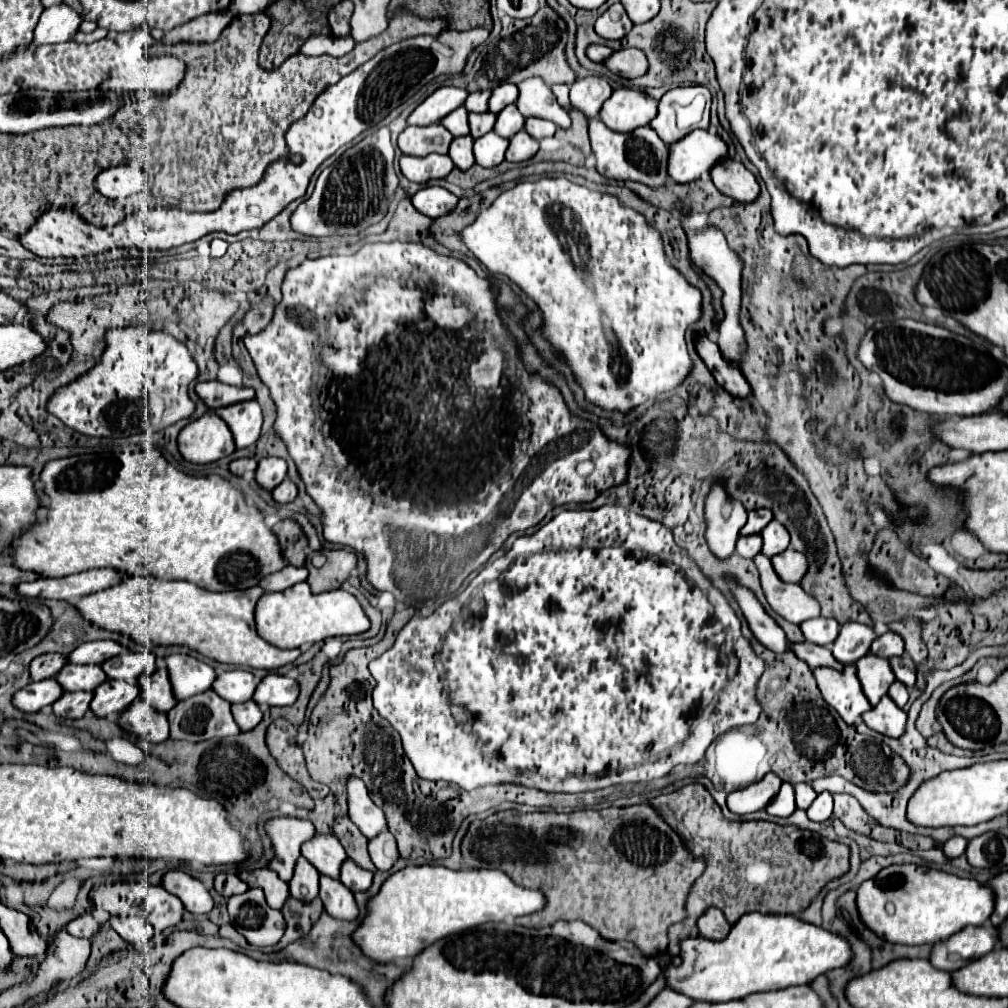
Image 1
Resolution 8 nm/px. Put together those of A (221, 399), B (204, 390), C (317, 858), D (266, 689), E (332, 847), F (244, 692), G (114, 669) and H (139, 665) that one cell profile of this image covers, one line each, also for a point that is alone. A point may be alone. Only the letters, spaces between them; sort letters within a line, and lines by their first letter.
A B
C E
D
F
G H

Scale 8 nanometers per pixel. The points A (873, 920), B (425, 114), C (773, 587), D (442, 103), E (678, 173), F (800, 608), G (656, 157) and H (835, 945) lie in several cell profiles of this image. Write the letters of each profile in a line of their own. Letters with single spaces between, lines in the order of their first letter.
A
B D
C F
E
G
H

